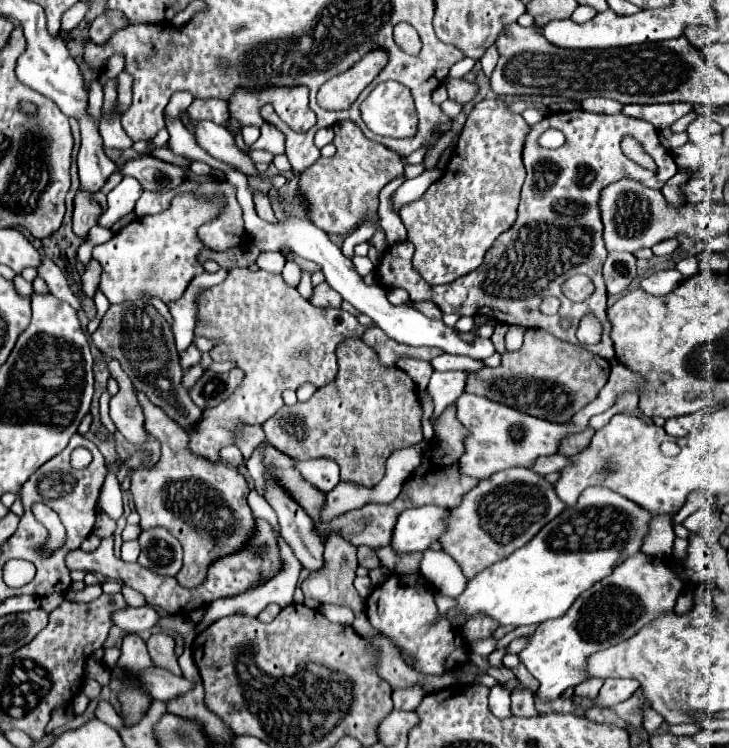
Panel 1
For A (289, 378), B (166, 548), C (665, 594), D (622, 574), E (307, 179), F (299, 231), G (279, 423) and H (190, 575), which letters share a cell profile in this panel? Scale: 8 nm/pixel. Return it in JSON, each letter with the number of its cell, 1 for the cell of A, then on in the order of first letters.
{"A":1,"B":2,"C":3,"D":3,"E":4,"F":5,"G":6,"H":7}

